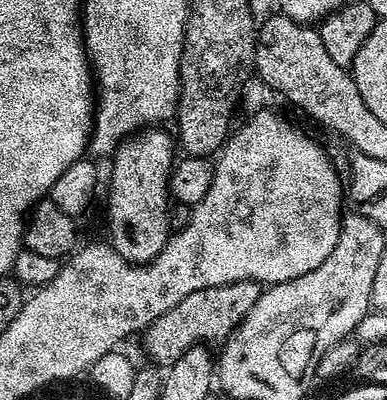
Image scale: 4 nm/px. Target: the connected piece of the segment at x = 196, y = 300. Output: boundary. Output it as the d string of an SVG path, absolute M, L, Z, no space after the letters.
M234 281L230 285L192 291L192 295L180 299L180 303L176 303L170 313L160 315L160 319L153 321L141 334L142 345L146 348L147 355L154 360L151 362L158 367L169 367L193 345L211 343L210 341L225 342L248 315L248 311L252 311L262 291L263 286L257 281Z

